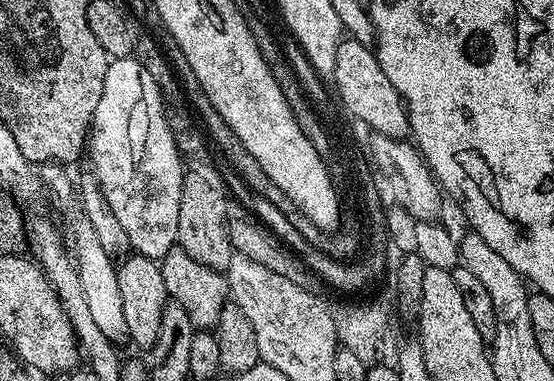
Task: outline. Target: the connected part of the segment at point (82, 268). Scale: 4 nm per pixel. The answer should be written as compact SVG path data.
M43 164L39 167L39 179L50 190L53 200L62 208L66 208L64 214L64 226L62 225L63 243L71 253L75 268L79 274L80 286L84 292L87 307L92 321L115 346L122 346L129 341L129 331L126 325L126 317L123 315L122 294L119 293L115 261L109 253L103 249L94 226L91 225L83 208L76 205L76 188L74 180L68 176L69 172L60 164Z

